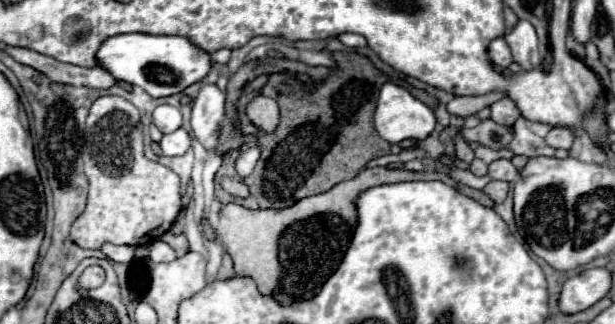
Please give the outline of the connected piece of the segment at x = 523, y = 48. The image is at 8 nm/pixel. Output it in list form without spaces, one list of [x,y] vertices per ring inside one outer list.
[[[518,20],[516,26],[504,34],[504,40],[510,46],[514,60],[522,66],[522,70],[532,70],[540,66],[538,36],[528,20]]]

